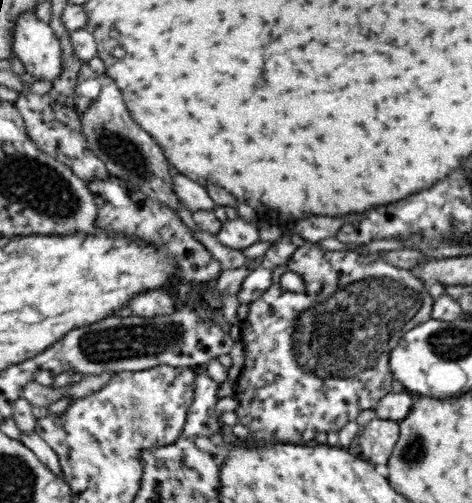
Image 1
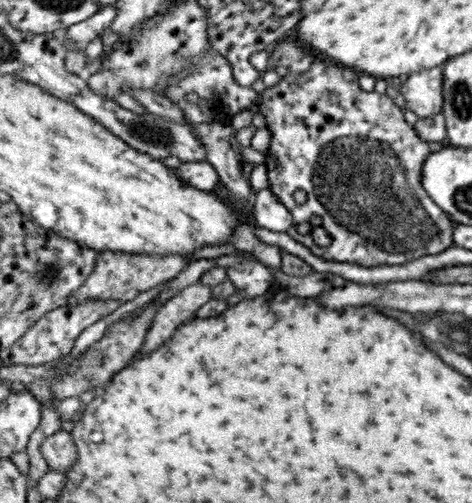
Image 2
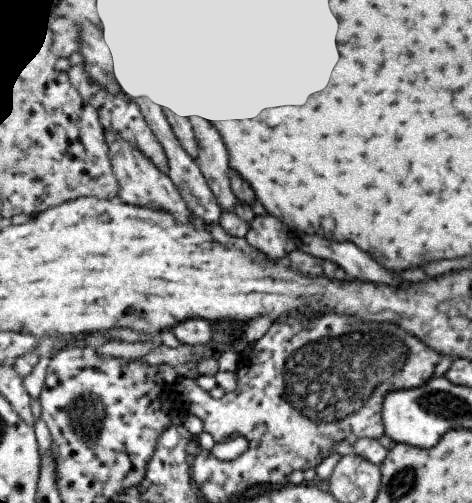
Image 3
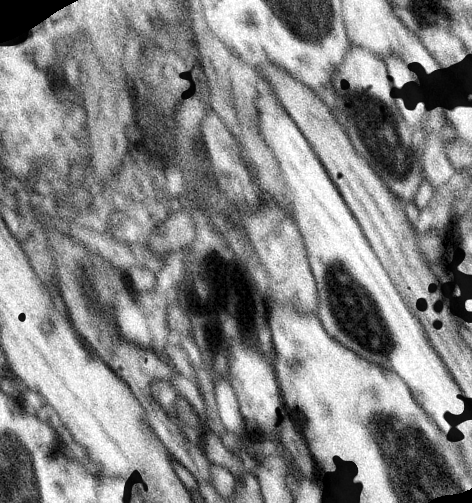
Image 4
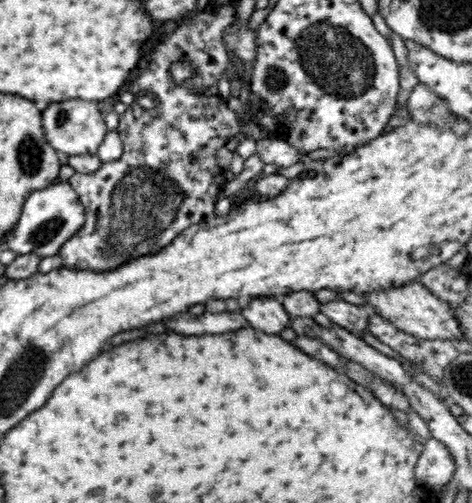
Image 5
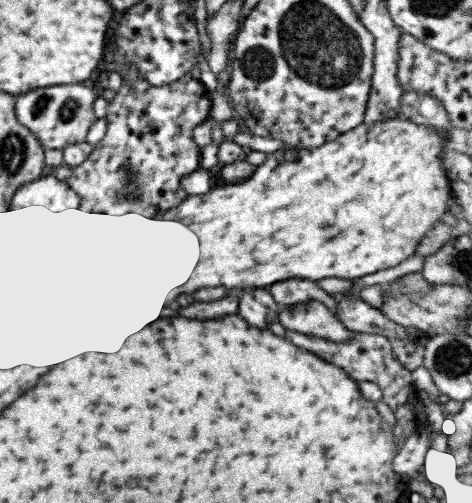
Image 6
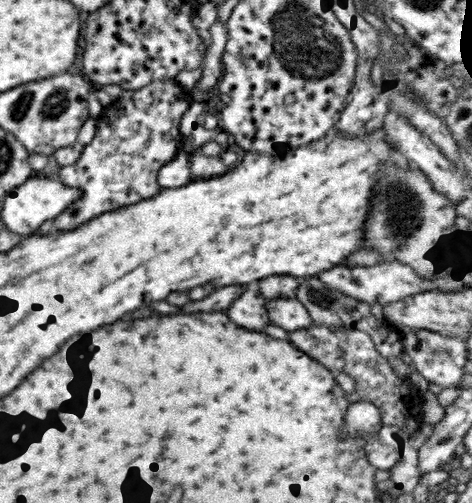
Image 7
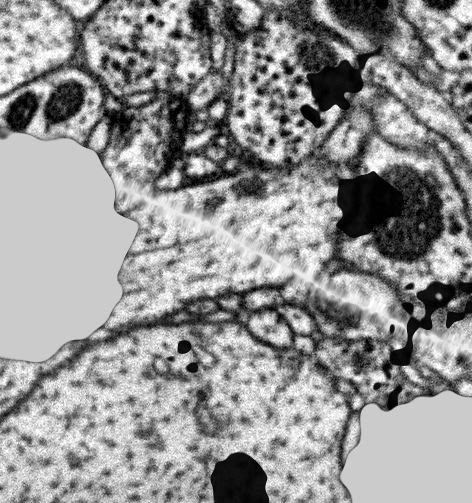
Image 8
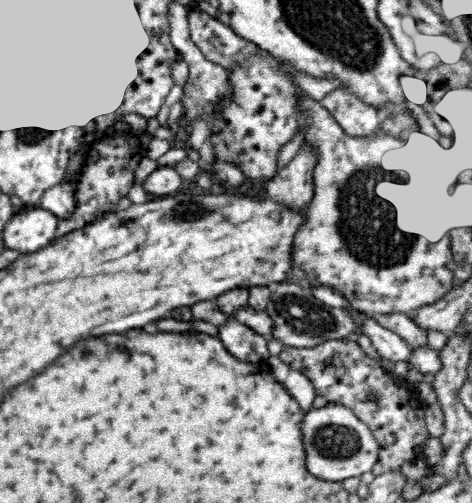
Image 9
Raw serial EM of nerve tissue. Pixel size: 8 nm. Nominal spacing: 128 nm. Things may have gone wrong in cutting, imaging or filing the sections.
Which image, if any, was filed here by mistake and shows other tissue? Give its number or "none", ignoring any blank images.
4

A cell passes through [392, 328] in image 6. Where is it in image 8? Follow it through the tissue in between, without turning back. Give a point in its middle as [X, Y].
[337, 313]

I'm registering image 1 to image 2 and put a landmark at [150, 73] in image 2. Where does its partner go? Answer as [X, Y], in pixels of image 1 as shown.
[104, 404]

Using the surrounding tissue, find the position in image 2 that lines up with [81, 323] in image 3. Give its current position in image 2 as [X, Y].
[107, 130]

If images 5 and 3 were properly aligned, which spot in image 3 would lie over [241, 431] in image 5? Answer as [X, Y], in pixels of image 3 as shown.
[340, 132]

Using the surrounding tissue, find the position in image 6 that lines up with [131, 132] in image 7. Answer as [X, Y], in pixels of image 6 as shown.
[144, 136]

